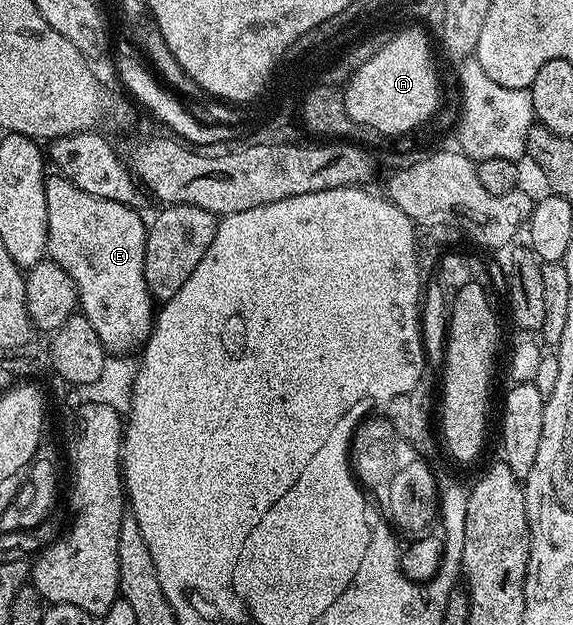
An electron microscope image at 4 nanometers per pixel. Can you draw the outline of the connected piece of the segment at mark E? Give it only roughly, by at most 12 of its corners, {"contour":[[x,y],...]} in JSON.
{"contour":[[49,178],[48,253],[113,356],[154,322],[135,207]]}

